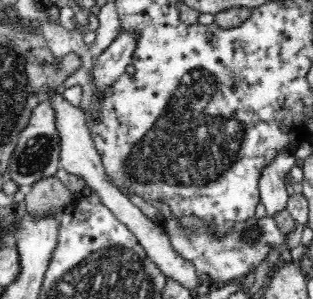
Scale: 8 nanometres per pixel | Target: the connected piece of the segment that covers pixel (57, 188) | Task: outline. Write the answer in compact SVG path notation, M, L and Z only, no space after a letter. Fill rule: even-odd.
M56 175L41 177L25 189L23 202L26 204L26 212L31 215L63 212L64 207L69 205L67 201L70 193Z

